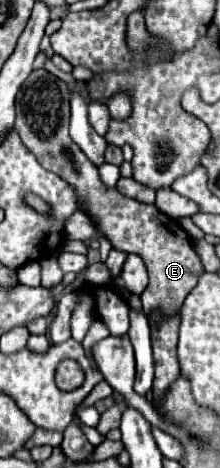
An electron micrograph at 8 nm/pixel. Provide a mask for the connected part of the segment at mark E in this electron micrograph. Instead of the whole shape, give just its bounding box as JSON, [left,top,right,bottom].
[16,69,204,315]

